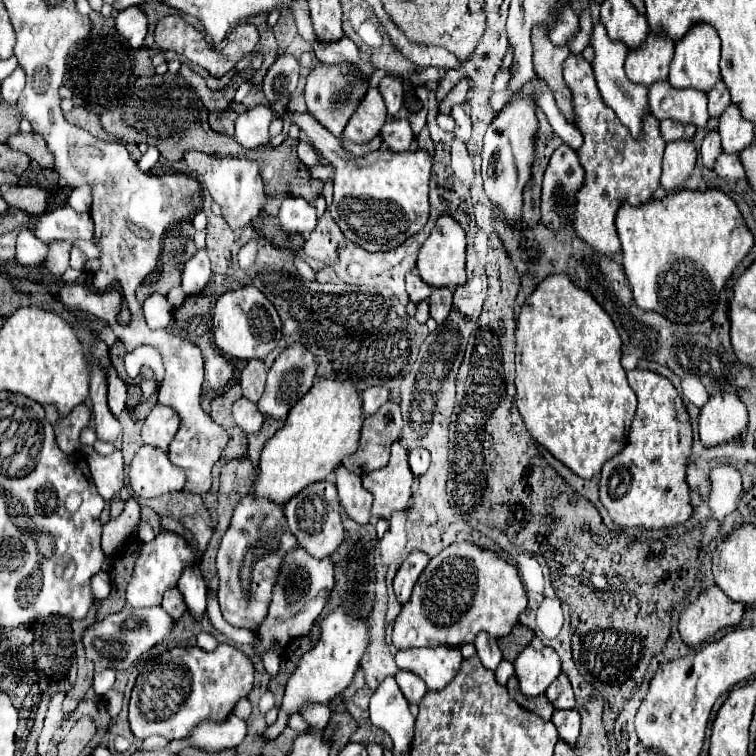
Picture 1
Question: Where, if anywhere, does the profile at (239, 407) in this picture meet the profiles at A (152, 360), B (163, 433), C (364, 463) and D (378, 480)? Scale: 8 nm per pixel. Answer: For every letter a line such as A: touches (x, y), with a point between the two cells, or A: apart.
A: apart
B: apart
C: apart
D: apart

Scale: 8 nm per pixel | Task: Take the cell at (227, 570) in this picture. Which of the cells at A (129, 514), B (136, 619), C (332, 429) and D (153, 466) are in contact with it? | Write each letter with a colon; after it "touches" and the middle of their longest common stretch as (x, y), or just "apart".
A: apart
B: apart
C: touches (267, 498)
D: apart

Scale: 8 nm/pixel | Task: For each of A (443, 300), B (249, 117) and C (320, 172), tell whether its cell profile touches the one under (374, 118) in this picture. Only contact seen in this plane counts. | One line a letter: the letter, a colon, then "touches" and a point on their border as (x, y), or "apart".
A: apart
B: apart
C: apart

